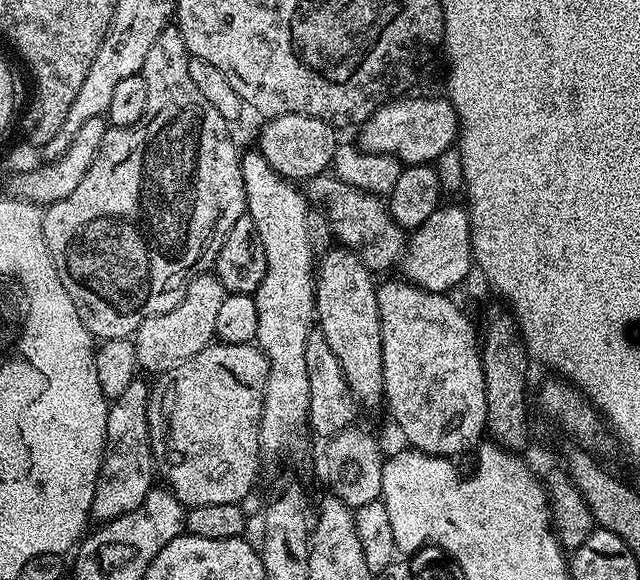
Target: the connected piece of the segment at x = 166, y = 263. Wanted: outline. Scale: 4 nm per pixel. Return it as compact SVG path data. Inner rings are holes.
M175 25L165 27L158 37L158 41L154 41L154 45L150 45L150 53L146 53L144 62L142 74L146 81L146 113L142 113L139 121L129 127L109 126L108 132L102 137L102 145L98 149L90 169L86 169L86 175L82 177L82 181L78 181L78 187L74 189L74 193L70 193L70 197L62 197L62 201L47 204L44 211L44 240L50 249L50 257L58 269L58 277L62 281L66 293L70 293L70 301L74 301L74 305L78 309L78 313L82 317L82 325L86 325L89 333L100 341L127 339L135 336L144 319L174 309L174 305L178 305L181 296L179 290L172 291L176 279L182 278L181 280L183 280L185 277L191 276L199 268L196 266L199 265L200 258L207 253L208 246L211 243L212 246L219 245L226 237L226 233L230 233L234 221L238 221L238 217L246 214L246 193L240 168L241 152L236 151L236 143L232 140L231 133L228 132L229 120L224 119L222 113L218 113L218 109L214 109L214 105L210 105L210 101L206 101L206 97L202 97L198 85L194 85L194 81L190 78L189 58L179 29Z

